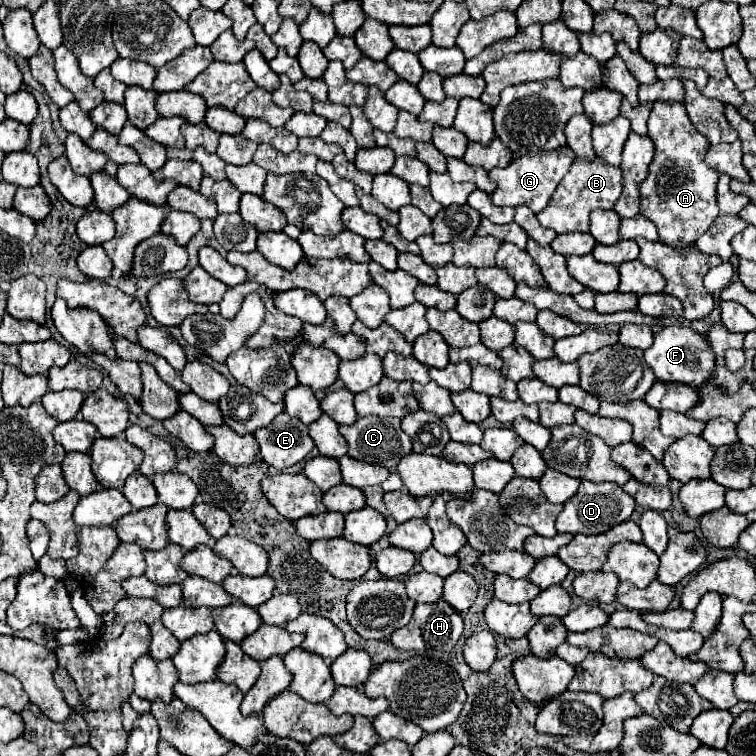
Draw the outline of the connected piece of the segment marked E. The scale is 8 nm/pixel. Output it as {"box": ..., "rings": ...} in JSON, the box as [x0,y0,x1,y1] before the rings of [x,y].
{"box":[254,413,314,469],"rings":[[[282,413],[268,427],[256,431],[254,437],[260,445],[260,457],[276,469],[284,469],[306,459],[314,449],[308,427],[288,413]]]}

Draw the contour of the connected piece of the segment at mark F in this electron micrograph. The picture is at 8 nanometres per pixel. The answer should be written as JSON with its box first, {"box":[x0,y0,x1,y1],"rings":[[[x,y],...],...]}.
{"box":[644,325,714,385],"rings":[[[674,325],[674,327],[664,327],[654,335],[654,345],[644,351],[644,359],[652,367],[654,375],[658,381],[666,383],[686,383],[686,385],[702,385],[708,381],[710,371],[714,367],[714,355],[712,349],[706,345],[700,333],[694,329]]]}

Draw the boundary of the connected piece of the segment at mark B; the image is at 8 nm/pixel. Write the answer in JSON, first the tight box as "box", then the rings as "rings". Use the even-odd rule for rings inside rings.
{"box":[536,159,622,235],"rings":[[[576,159],[570,165],[566,177],[558,183],[554,195],[550,197],[548,205],[536,215],[542,227],[554,229],[558,235],[562,233],[586,233],[588,231],[588,215],[594,209],[612,209],[622,193],[622,171],[620,167],[612,167],[604,163],[604,159]]]}

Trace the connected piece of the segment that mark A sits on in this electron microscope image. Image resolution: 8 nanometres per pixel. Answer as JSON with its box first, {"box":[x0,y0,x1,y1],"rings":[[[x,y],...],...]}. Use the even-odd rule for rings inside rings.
{"box":[638,103,720,247],"rings":[[[656,103],[652,107],[650,119],[648,119],[648,137],[654,141],[654,159],[648,167],[648,177],[638,185],[640,189],[640,215],[650,219],[658,227],[660,243],[666,243],[670,247],[694,247],[696,239],[712,225],[712,221],[718,217],[718,207],[716,207],[716,183],[720,173],[712,171],[704,163],[704,155],[710,149],[708,139],[694,129],[694,125],[688,119],[688,113],[682,103]]]}

